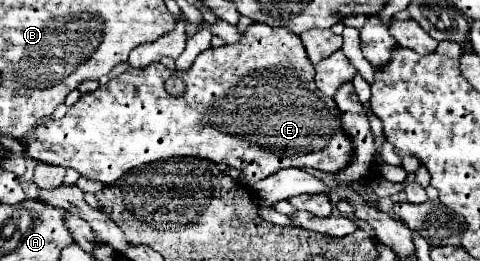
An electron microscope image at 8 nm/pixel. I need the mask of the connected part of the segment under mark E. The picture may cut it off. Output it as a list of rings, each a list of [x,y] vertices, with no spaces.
[[[253,23],[237,43],[199,53],[189,71],[175,71],[187,87],[183,97],[173,97],[165,91],[165,81],[171,75],[173,71],[157,61],[143,69],[129,67],[123,75],[101,85],[95,93],[81,95],[63,119],[45,119],[31,129],[23,139],[27,157],[47,165],[71,167],[83,177],[103,185],[113,185],[133,167],[171,157],[199,157],[213,163],[225,163],[239,169],[245,175],[247,185],[287,167],[311,167],[337,173],[349,165],[353,147],[351,139],[341,129],[339,109],[331,97],[315,87],[315,69],[303,49],[301,37],[289,29]]]

